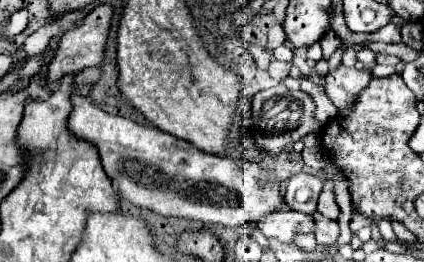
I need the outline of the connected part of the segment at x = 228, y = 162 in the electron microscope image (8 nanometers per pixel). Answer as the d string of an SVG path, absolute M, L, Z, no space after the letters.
M73 94L71 104L73 110L67 118L67 130L99 150L103 170L113 180L119 198L135 206L155 210L161 216L177 216L221 226L251 226L267 214L287 210L279 184L269 182L257 186L257 180L267 176L269 170L259 168L255 162L247 162L245 172L241 160L205 154L187 140L109 114L85 96Z

